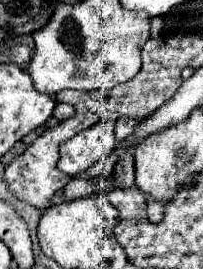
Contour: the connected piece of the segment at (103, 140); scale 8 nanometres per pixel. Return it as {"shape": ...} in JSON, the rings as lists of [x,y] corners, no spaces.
{"shape":[[[99,121],[89,129],[77,133],[75,137],[71,137],[59,149],[61,157],[57,167],[63,173],[75,177],[77,173],[89,169],[99,159],[107,157],[117,145],[113,129],[115,129],[115,121]]]}

